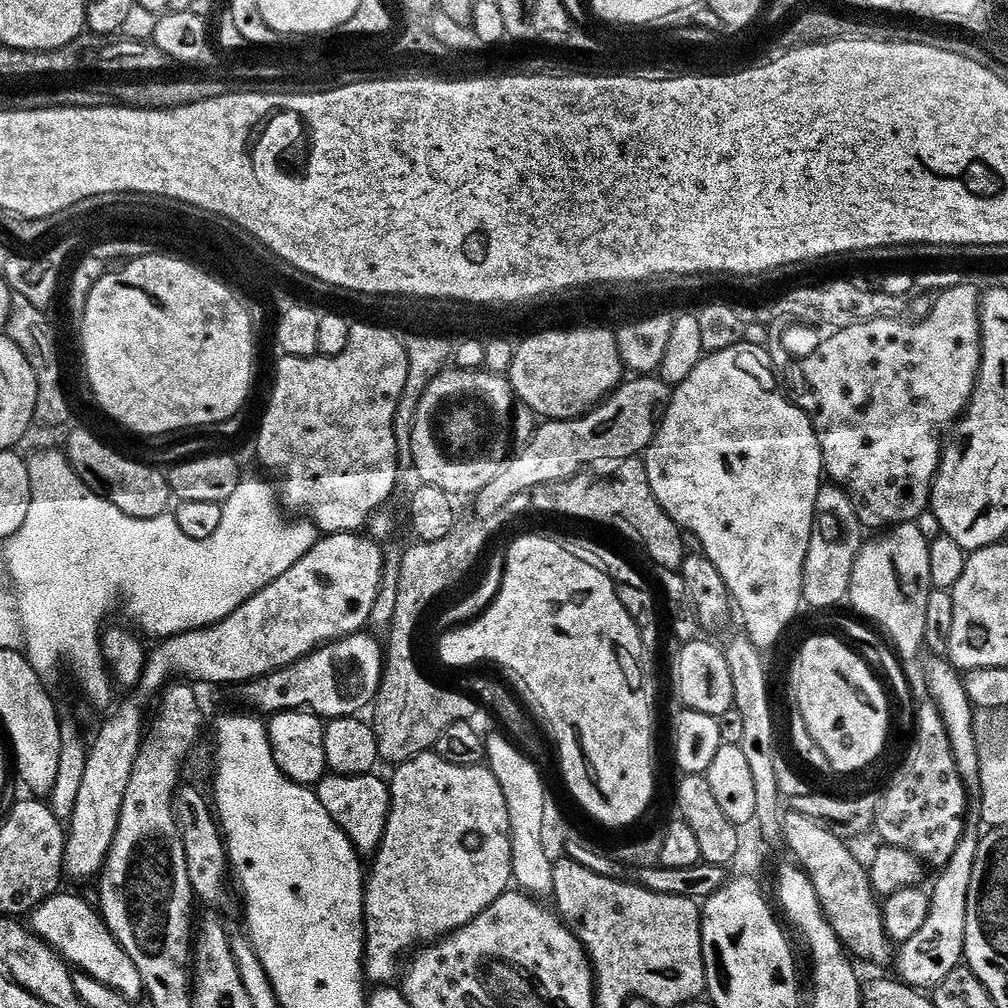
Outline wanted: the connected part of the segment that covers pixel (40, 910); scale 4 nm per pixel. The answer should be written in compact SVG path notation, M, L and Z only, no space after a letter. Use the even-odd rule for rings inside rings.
M61 890L32 909L31 931L42 937L73 969L98 978L98 982L118 990L130 1001L143 1001L146 996L144 976L138 966L134 966L134 958L130 958L130 954L126 954L123 946L116 941L103 915L93 905L92 908L82 897Z

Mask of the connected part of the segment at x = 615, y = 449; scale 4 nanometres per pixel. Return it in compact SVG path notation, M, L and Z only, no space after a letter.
M632 378L621 383L612 395L599 404L590 412L585 412L583 416L576 417L575 420L548 420L531 433L528 445L505 463L501 473L494 482L487 485L476 495L480 510L479 517L484 520L494 517L496 514L505 515L507 505L510 500L531 493L544 484L557 484L563 480L568 480L571 476L576 476L583 468L589 468L594 462L602 462L606 458L630 458L640 456L656 437L656 426L664 409L668 407L670 399L669 385L659 378Z

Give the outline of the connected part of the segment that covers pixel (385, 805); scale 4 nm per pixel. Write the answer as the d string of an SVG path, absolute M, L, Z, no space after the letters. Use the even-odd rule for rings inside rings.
M325 775L319 784L315 785L316 797L326 806L326 814L334 818L334 822L350 838L350 842L361 854L375 853L380 846L380 839L388 825L388 815L392 809L392 793L389 785L379 780L379 775L338 776Z

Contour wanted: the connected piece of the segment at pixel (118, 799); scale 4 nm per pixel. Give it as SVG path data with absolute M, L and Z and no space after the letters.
M126 701L105 722L96 742L88 748L86 774L82 774L82 787L78 790L78 802L70 821L70 835L64 845L64 871L69 877L95 881L104 871L104 863L118 830L126 786L130 786L130 774L144 743L146 728L143 728L143 716L143 710L134 701Z

